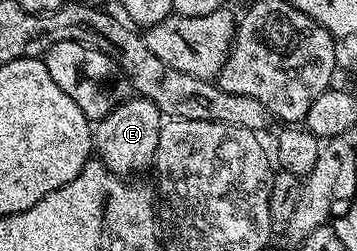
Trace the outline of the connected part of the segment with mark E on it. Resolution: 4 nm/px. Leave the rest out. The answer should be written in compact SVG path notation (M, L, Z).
M127 99L115 107L103 121L93 126L93 148L102 164L119 175L138 173L141 169L149 170L154 164L154 152L163 120L156 103L145 99Z

